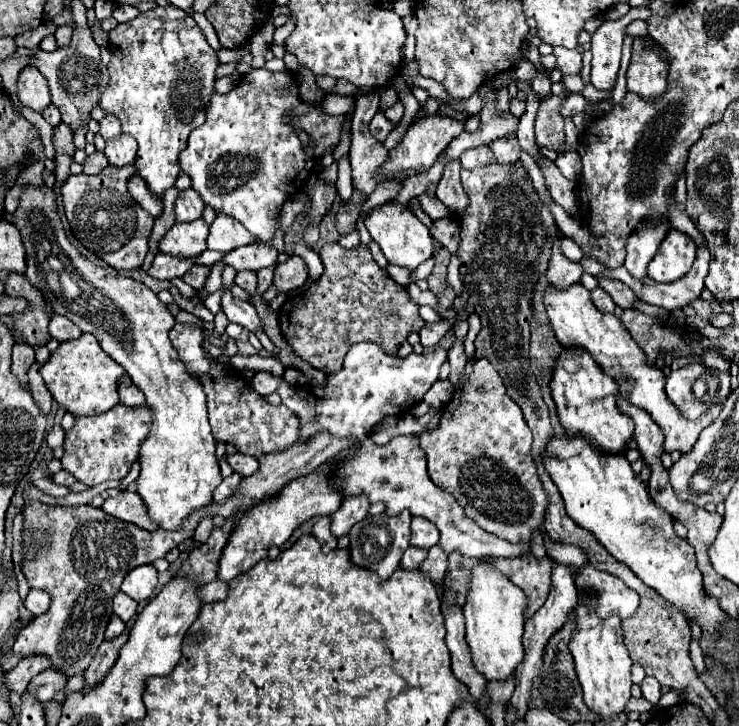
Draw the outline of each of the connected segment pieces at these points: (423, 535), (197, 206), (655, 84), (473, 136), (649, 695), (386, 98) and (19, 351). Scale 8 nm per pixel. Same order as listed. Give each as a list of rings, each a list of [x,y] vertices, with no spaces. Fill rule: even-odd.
[[[412,518],[412,536],[410,536],[410,546],[422,546],[422,548],[432,548],[438,544],[438,530],[430,520],[424,518]]]
[[[188,188],[184,192],[180,192],[174,212],[176,212],[176,222],[190,222],[190,220],[198,220],[202,216],[204,210],[204,202],[200,200],[200,196]]]
[[[636,38],[628,68],[628,90],[644,100],[656,100],[668,88],[666,76],[668,62],[650,44],[650,38]]]
[[[480,86],[478,94],[484,98],[484,106],[478,112],[480,128],[476,132],[462,132],[444,152],[444,160],[458,160],[462,152],[478,146],[490,146],[498,138],[506,138],[516,134],[518,118],[510,112],[498,114],[496,110],[496,90],[490,86]]]
[[[646,676],[644,682],[640,684],[640,690],[642,690],[642,696],[644,696],[654,708],[658,708],[658,698],[660,698],[660,694],[662,694],[658,680],[652,678],[652,676]]]
[[[392,86],[382,88],[382,98],[380,98],[380,104],[382,104],[382,106],[380,106],[380,112],[388,110],[390,106],[394,106],[396,100],[398,100],[398,94],[396,94],[396,90],[394,90]]]
[[[18,340],[14,344],[14,354],[12,354],[12,372],[20,382],[26,382],[26,370],[34,362],[34,348],[28,346],[24,340]]]

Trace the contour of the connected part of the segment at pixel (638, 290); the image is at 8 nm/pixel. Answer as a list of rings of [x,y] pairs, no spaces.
[[[698,246],[696,262],[694,262],[692,270],[676,282],[658,284],[658,282],[652,282],[650,278],[644,278],[644,282],[636,282],[636,278],[632,278],[632,274],[628,274],[628,270],[624,270],[624,266],[620,266],[616,270],[604,270],[602,276],[616,278],[616,280],[628,284],[634,290],[634,294],[646,304],[654,304],[654,306],[660,306],[666,310],[676,310],[676,308],[690,304],[692,300],[700,298],[700,292],[704,288],[704,278],[708,274],[708,262],[710,262],[708,248]]]

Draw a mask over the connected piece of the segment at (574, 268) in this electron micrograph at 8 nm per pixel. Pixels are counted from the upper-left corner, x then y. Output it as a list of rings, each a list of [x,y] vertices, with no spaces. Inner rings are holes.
[[[562,234],[556,236],[556,242],[552,246],[552,258],[550,258],[550,266],[548,266],[548,282],[558,288],[564,290],[568,288],[572,282],[578,282],[582,276],[582,264],[580,262],[572,262],[568,260],[562,250],[560,250],[560,242],[562,242]]]

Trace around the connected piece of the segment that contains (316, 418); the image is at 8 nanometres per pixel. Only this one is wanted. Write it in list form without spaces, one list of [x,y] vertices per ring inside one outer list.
[[[370,342],[354,344],[340,372],[328,376],[326,388],[314,386],[292,386],[282,380],[278,394],[282,396],[282,404],[296,412],[302,420],[300,440],[306,442],[320,430],[330,430],[338,438],[356,438],[358,442],[368,436],[368,432],[380,424],[386,416],[400,416],[410,412],[418,402],[422,402],[424,394],[438,380],[440,366],[448,360],[448,348],[436,346],[424,354],[410,354],[406,358],[392,358],[380,346]]]

